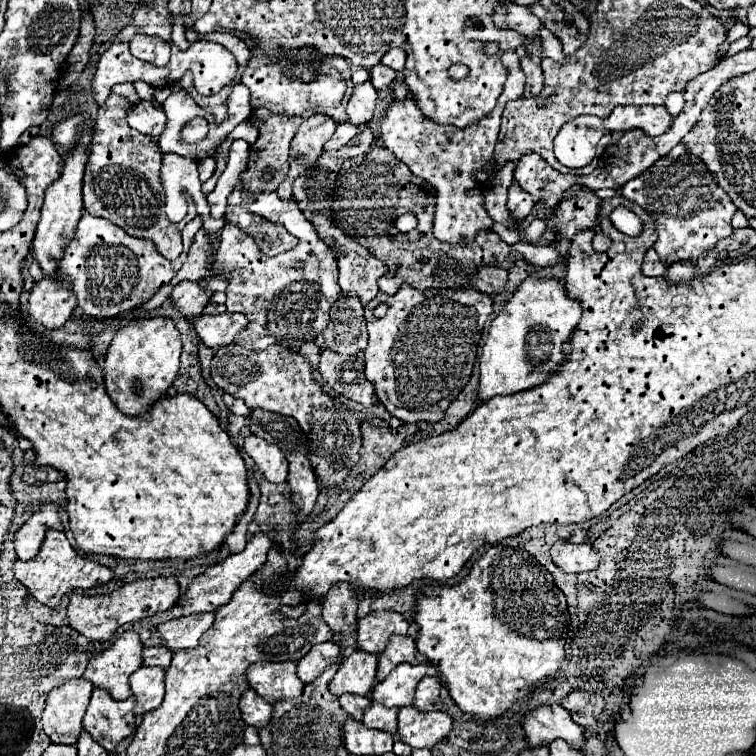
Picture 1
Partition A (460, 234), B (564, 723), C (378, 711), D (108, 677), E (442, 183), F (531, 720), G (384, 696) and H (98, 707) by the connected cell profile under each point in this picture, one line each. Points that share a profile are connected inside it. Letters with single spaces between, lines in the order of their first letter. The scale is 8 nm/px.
A E
B F
C
D
G
H

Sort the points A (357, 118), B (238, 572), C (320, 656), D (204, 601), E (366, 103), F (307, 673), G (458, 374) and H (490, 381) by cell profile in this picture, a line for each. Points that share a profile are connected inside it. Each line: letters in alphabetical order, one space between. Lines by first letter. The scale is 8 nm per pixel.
A E
B D
C F
G
H

